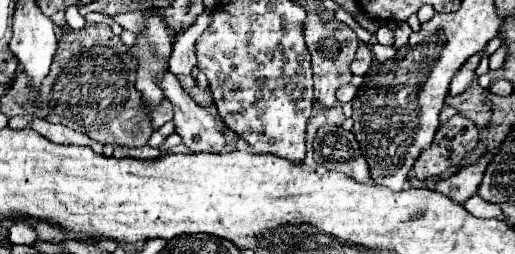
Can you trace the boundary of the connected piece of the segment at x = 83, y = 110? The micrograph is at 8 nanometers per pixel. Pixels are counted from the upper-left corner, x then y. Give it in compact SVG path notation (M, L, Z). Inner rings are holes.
M88 23L82 29L64 33L50 73L38 93L38 117L86 133L100 143L124 147L146 145L152 125L146 109L142 109L142 97L134 89L134 73L138 69L126 49L106 23Z

